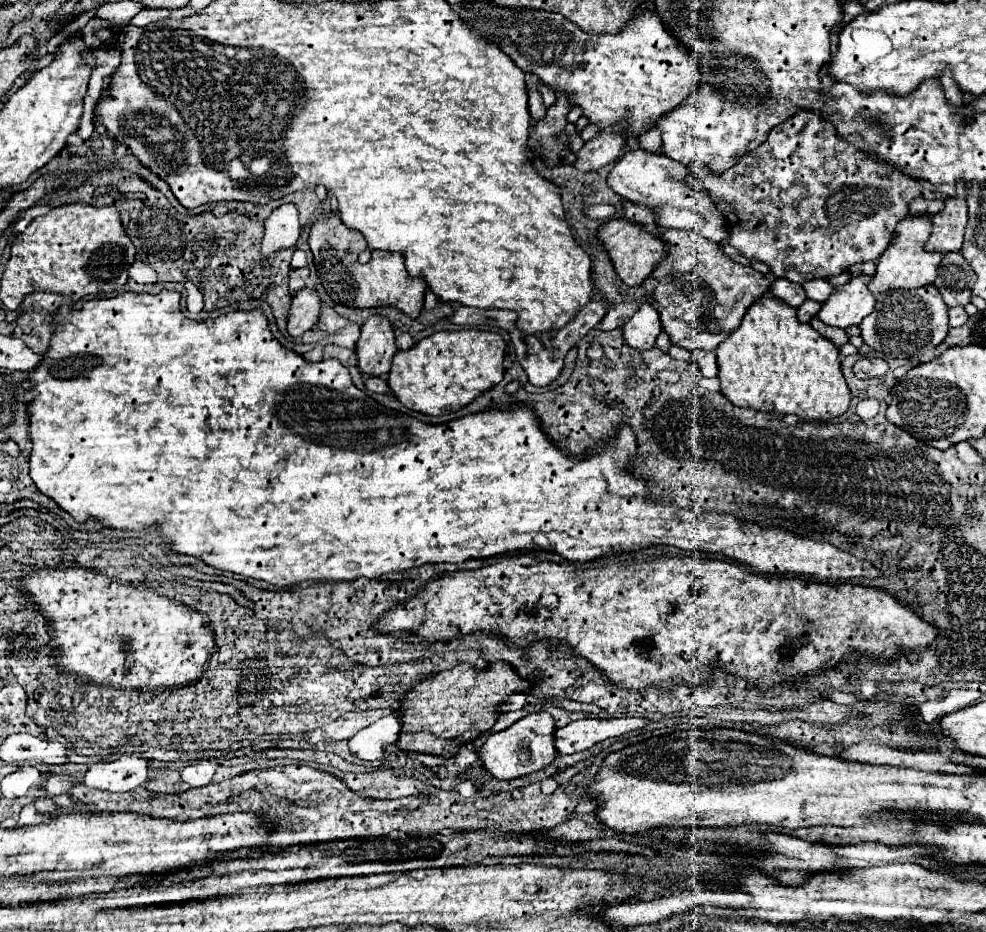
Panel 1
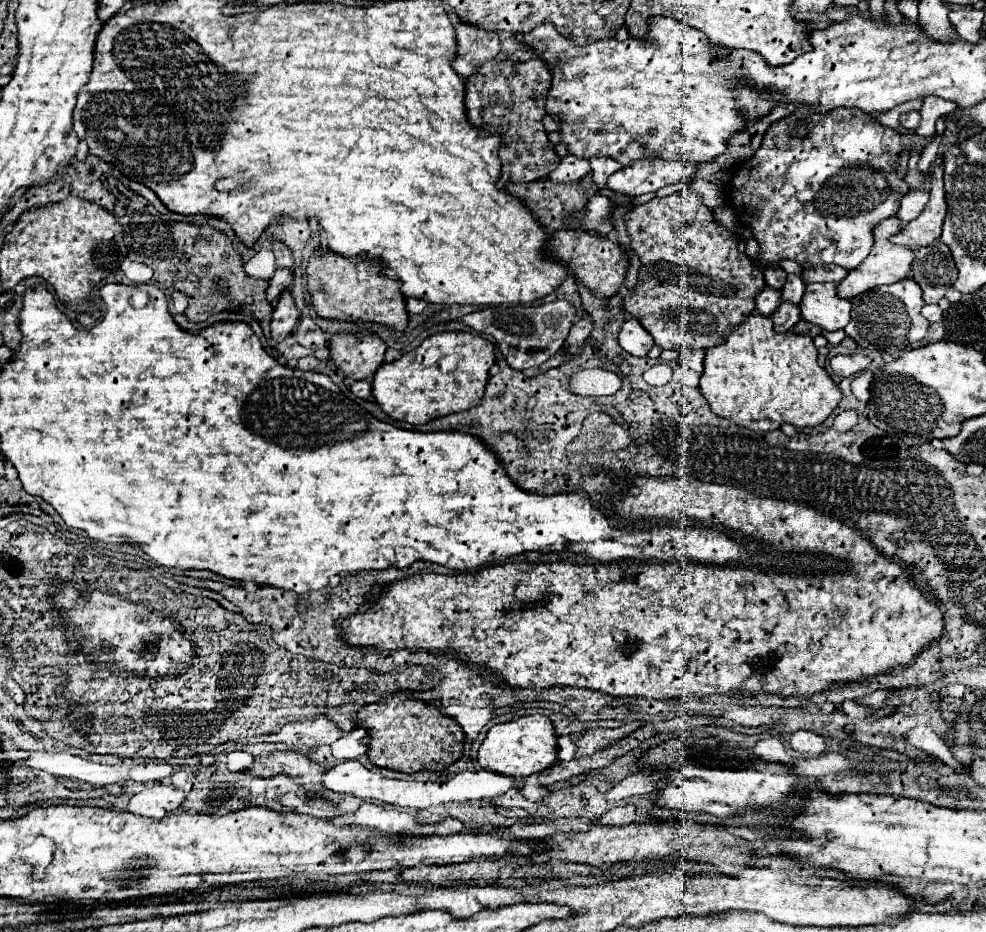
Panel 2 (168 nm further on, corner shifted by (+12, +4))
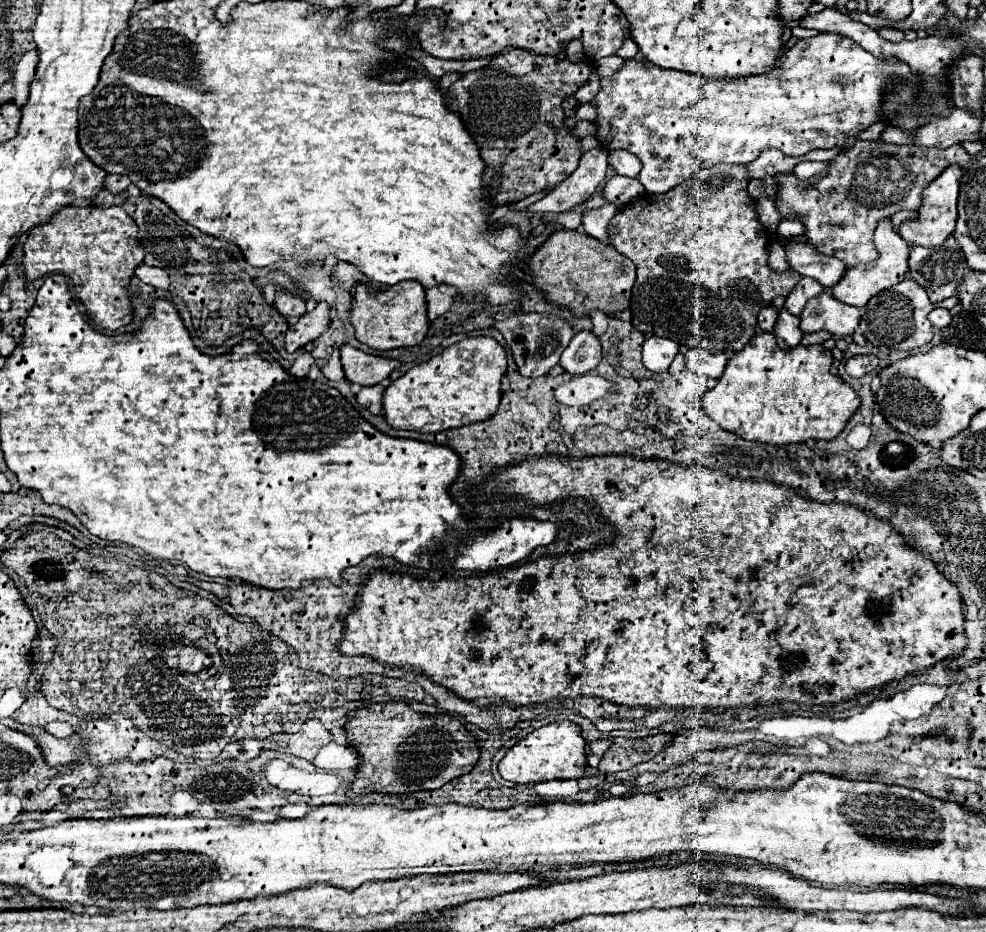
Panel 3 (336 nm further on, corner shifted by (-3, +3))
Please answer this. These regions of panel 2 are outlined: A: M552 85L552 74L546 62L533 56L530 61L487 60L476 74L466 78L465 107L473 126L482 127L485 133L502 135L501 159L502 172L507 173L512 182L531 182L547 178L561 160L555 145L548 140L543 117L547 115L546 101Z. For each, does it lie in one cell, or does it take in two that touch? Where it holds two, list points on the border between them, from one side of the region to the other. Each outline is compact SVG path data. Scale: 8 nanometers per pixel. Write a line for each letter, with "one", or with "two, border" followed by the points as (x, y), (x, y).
A: one

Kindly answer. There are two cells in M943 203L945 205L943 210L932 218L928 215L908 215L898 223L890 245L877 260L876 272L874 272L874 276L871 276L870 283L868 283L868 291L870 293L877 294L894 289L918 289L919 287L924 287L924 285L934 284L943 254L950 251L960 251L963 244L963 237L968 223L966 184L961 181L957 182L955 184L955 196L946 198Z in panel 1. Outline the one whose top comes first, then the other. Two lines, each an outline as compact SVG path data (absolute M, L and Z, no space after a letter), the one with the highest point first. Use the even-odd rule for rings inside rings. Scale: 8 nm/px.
M955 184L955 196L946 198L944 208L932 220L932 231L924 245L929 253L949 253L960 251L968 223L968 205L966 201L966 184Z
M928 215L904 217L894 230L890 245L877 260L876 272L868 283L868 291L877 294L894 289L918 289L924 285L934 284L943 253L924 251L924 245L931 231L932 220Z

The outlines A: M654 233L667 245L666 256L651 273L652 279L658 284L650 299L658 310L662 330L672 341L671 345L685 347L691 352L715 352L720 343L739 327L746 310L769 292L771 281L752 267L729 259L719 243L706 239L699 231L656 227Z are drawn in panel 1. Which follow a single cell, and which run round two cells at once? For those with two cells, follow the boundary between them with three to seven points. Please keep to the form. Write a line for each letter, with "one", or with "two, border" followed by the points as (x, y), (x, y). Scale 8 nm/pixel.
A: one

